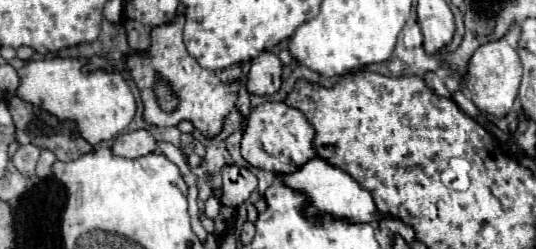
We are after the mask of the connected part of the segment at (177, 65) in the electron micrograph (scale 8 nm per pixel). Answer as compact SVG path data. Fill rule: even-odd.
M176 16L172 22L152 28L148 52L136 52L124 58L126 72L132 76L134 84L140 90L140 98L144 104L144 116L142 116L144 122L156 126L176 126L178 122L188 120L202 136L216 138L222 132L226 116L236 106L238 80L242 68L240 64L234 64L226 70L210 72L198 66L198 62L186 52L186 46L182 42L182 28L184 28L184 16ZM154 68L156 68L156 78L164 80L166 86L178 96L178 108L174 112L164 112L158 106L158 100L154 104Z

